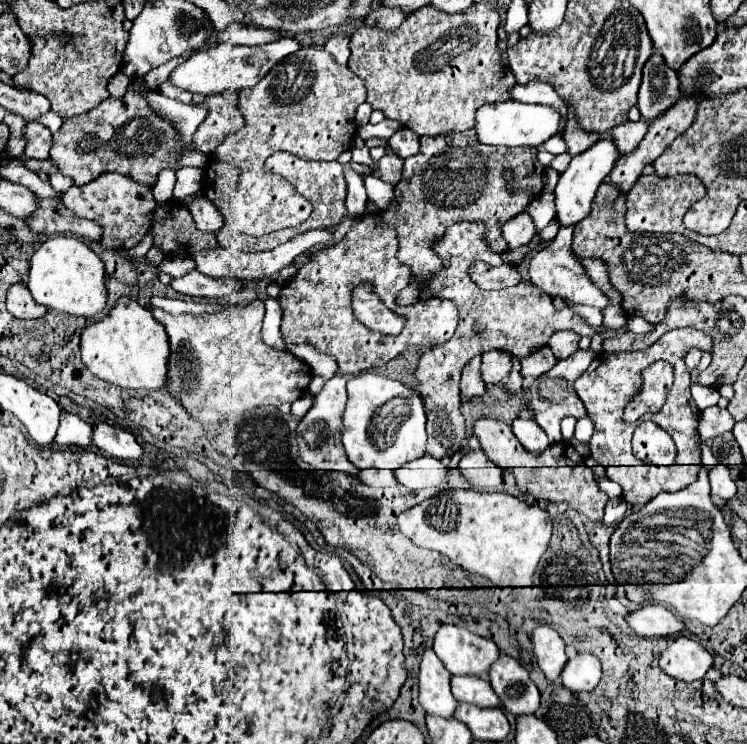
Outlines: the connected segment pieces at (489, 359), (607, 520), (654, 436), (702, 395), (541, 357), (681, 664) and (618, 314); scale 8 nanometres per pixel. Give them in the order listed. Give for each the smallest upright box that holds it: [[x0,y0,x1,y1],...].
[[481,352,511,384],[603,498,627,526],[633,420,675,466],[690,376,721,411],[521,346,557,378],[659,638,713,682],[603,306,625,330]]

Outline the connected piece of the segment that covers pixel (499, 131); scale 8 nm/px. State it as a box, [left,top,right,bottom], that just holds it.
[475,100,559,146]

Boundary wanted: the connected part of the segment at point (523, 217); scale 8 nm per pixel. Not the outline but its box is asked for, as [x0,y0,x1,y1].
[501,212,535,248]

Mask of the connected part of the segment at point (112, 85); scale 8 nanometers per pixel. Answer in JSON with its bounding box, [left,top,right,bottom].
[109,74,129,98]

